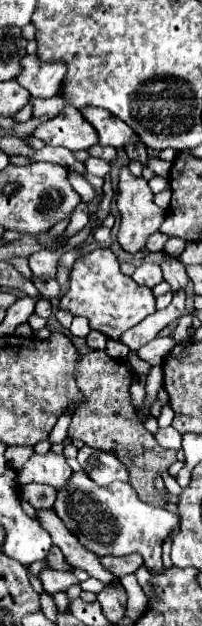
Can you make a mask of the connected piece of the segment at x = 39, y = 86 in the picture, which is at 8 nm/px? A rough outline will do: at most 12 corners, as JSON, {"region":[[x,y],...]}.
{"region":[[24,56],[16,82],[32,98],[52,98],[66,72],[64,64]]}

